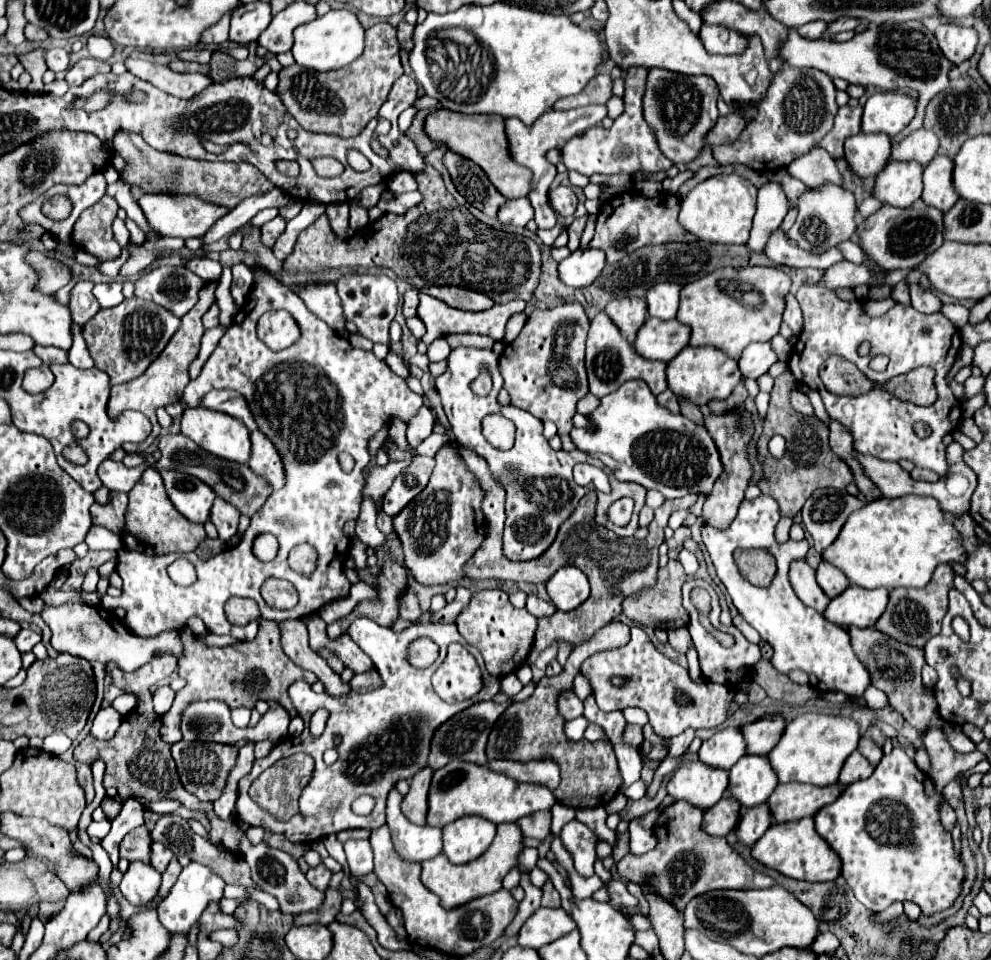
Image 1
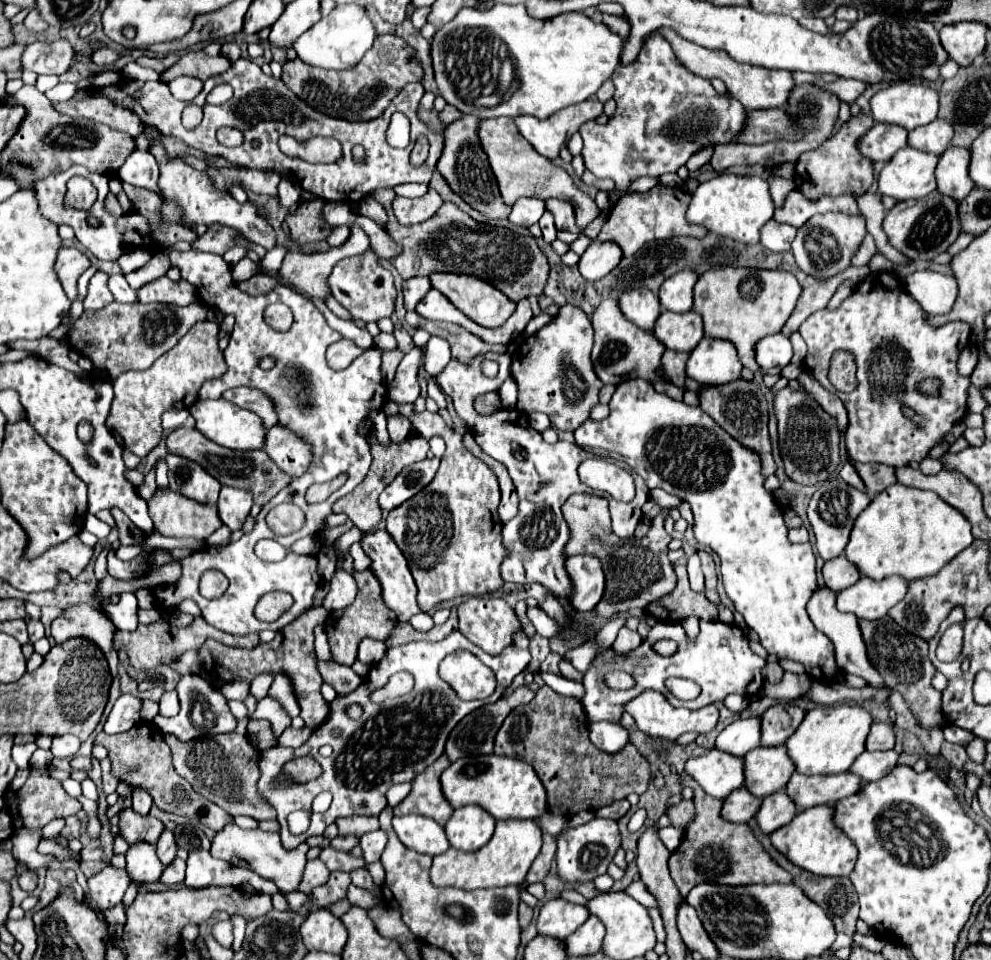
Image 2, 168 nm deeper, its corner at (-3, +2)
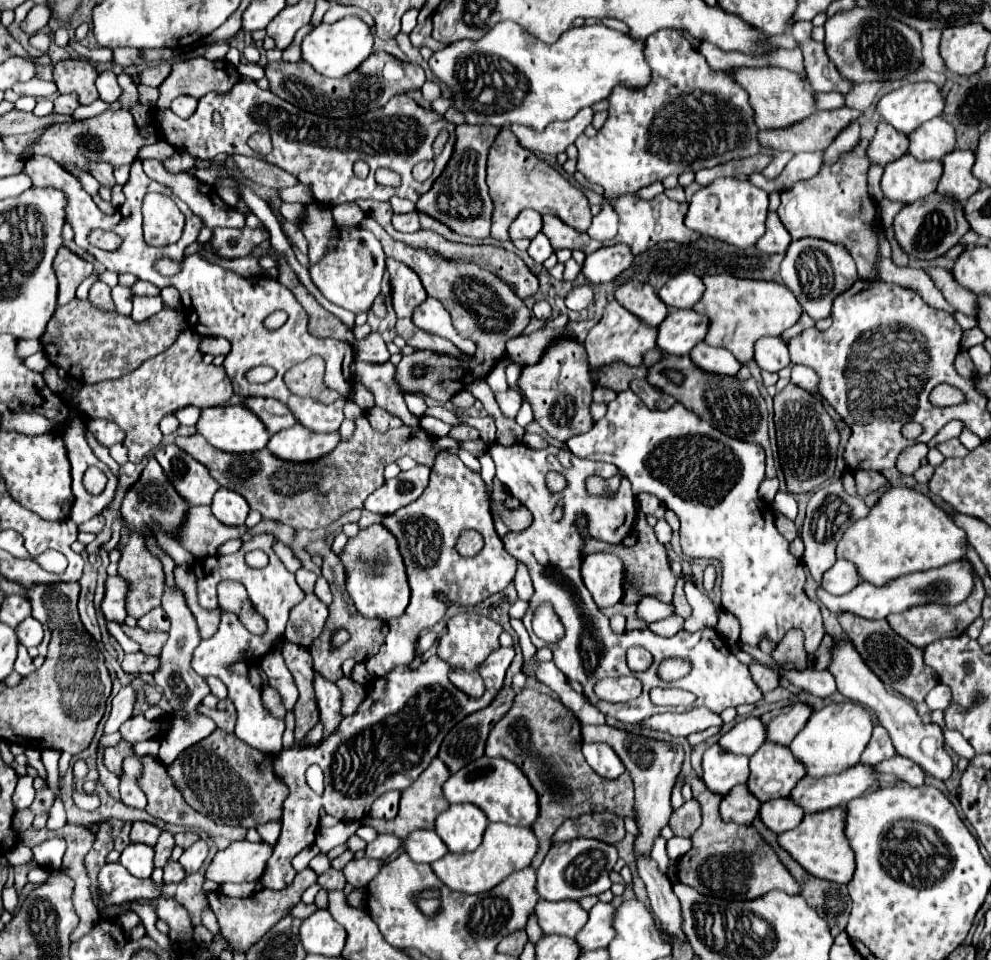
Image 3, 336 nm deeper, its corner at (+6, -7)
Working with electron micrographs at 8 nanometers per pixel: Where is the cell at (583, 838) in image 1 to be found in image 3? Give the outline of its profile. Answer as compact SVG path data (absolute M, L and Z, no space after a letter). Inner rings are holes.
M578 837L566 843L554 843L538 867L538 881L536 889L538 895L546 901L564 901L564 899L580 899L586 895L600 895L602 891L610 889L608 873L612 871L614 863L618 861L618 849L598 839Z

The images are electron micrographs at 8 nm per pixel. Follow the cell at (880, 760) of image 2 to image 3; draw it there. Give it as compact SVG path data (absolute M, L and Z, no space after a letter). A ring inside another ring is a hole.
M896 755L892 759L886 759L878 765L874 765L874 771L878 773L894 773L900 777L900 781L906 781L910 785L922 785L924 783L924 773L922 769L910 761L908 757L902 757L902 755Z

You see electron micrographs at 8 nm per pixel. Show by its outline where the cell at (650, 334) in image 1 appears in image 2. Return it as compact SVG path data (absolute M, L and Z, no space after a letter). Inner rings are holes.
M663 310L653 332L669 350L691 352L703 338L703 318L693 310L685 314Z

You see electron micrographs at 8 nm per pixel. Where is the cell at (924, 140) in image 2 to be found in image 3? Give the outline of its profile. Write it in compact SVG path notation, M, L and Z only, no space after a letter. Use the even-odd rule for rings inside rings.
M936 117L934 121L926 121L926 125L920 125L914 133L908 135L910 147L908 153L916 159L942 159L946 153L954 151L956 147L956 133L954 127L942 117Z

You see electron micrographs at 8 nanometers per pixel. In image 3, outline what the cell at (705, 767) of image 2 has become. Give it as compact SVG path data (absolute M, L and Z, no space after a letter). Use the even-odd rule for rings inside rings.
M712 745L702 759L702 781L704 785L718 795L726 795L732 787L746 783L750 769L748 759L730 755L718 745Z

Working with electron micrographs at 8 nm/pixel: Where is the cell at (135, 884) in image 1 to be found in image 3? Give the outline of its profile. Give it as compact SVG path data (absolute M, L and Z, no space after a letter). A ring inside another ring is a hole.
M130 843L122 855L120 855L120 863L128 869L128 873L132 873L138 879L148 879L154 871L152 865L152 855L154 849L142 843Z

